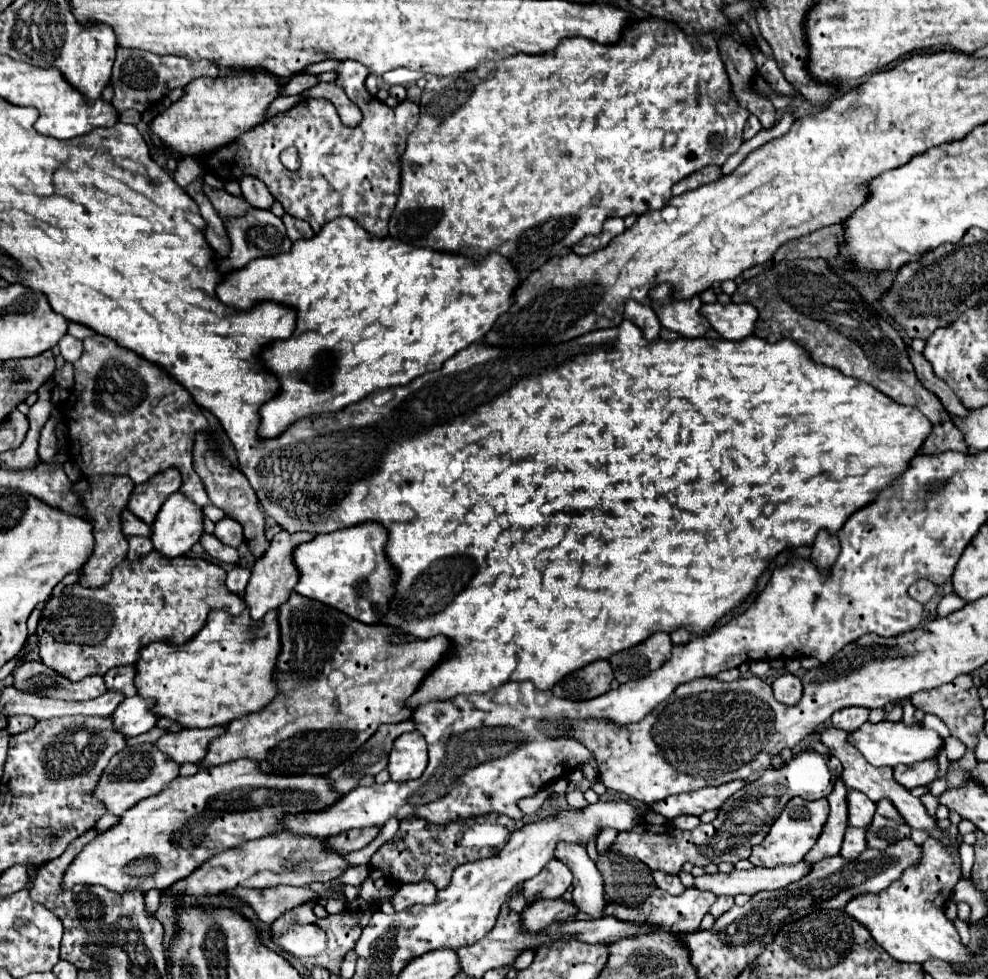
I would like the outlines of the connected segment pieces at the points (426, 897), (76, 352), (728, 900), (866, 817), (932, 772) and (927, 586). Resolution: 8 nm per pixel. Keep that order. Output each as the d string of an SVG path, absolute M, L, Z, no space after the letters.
M420 881L420 883L410 883L410 885L402 885L398 889L398 893L390 899L394 909L406 909L408 905L430 905L436 900L438 889L430 883L430 881Z
M64 335L60 341L58 341L58 349L60 349L60 355L66 359L66 361L70 361L70 363L74 363L80 355L82 355L82 341L78 341L76 337L72 337L72 335Z
M718 897L718 899L714 901L714 905L710 907L710 915L712 915L712 917L720 917L720 915L726 913L732 905L734 905L734 899L732 899L732 897Z
M850 789L848 791L848 823L852 827L860 827L860 829L868 829L868 825L872 823L872 817L876 813L876 803L870 801L868 797L864 797L864 793Z
M922 761L920 765L896 765L894 779L906 787L914 789L918 785L930 785L936 777L938 765L932 765L932 761Z
M916 581L910 589L908 589L908 593L912 595L912 599L916 599L918 603L928 603L930 599L932 599L932 595L936 593L936 585L932 585L930 581Z

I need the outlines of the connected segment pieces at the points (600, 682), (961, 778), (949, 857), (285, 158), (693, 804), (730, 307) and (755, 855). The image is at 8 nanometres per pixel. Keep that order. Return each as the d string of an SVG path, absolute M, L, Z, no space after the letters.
M598 659L588 663L586 667L566 675L552 687L552 693L572 701L594 699L606 691L610 691L610 681L614 679L612 667L606 659Z
M952 769L948 773L948 789L962 786L970 777L968 771L963 769Z
M930 837L921 845L922 859L916 869L908 869L900 879L882 889L880 893L862 893L852 897L844 911L860 921L894 959L906 963L924 963L926 959L944 959L952 963L970 963L972 953L962 947L954 923L944 915L944 905L952 897L952 889L960 879L958 849L948 849Z
M290 147L282 151L280 160L282 164L290 171L296 171L300 168L300 159L295 147Z
M730 781L724 783L720 787L704 787L692 793L682 793L682 795L672 795L666 797L664 801L656 801L652 805L648 805L650 811L664 815L666 819L674 819L680 815L696 815L700 817L702 813L710 811L710 809L720 809L724 805L724 801L734 795L738 789L742 789L746 785L746 781Z
M706 303L702 305L700 313L704 313L704 317L710 321L712 329L724 337L724 339L732 339L732 341L740 341L748 335L752 335L754 331L754 323L758 319L758 311L748 305L748 303Z
M794 797L792 801L788 801L784 811L772 825L770 833L764 837L764 841L760 845L756 845L756 849L752 849L750 863L754 867L776 867L782 863L802 861L804 855L814 847L816 839L820 837L826 819L828 819L828 801L826 799L804 801L800 797Z

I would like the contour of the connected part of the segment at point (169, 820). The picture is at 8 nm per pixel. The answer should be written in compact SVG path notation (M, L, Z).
M248 759L200 769L192 777L176 777L158 795L128 809L116 827L90 841L68 867L64 889L78 883L104 885L116 893L168 889L216 853L250 839L280 833L286 815L324 811L340 797L342 793L334 789L326 775L262 773Z

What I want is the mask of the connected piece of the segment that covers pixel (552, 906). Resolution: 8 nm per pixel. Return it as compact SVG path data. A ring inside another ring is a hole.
M554 899L554 901L536 901L536 905L528 905L528 909L522 911L524 925L536 933L536 929L544 929L544 925L550 925L552 921L566 921L572 919L580 909L574 901Z

